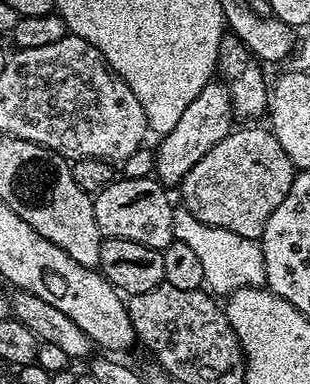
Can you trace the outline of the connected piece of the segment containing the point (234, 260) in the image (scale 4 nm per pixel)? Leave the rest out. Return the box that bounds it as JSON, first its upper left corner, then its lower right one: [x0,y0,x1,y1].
[173,209,266,295]

